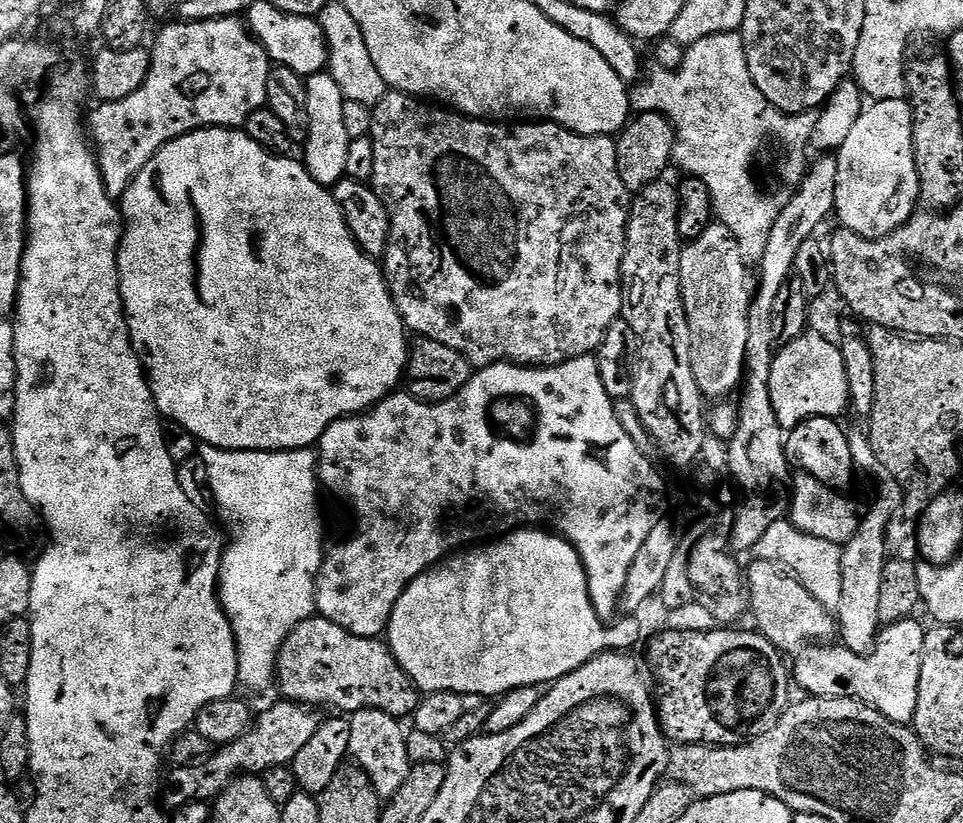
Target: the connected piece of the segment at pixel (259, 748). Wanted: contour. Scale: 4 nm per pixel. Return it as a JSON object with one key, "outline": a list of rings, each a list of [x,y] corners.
{"outline":[[[278,700],[274,706],[255,717],[252,728],[242,737],[221,745],[203,761],[173,767],[169,776],[167,773],[167,785],[169,782],[178,794],[179,803],[187,803],[189,800],[213,801],[239,774],[261,775],[274,765],[289,765],[306,743],[310,742],[320,721],[319,715],[311,707]]]}

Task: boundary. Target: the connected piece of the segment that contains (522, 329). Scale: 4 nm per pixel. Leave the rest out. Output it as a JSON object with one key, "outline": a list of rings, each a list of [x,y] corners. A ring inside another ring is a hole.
{"outline":[[[388,90],[372,108],[371,137],[374,142],[374,174],[370,183],[390,216],[390,242],[382,258],[384,279],[409,333],[434,338],[434,342],[465,356],[477,369],[501,362],[549,368],[579,356],[593,355],[599,349],[606,330],[615,320],[621,319],[624,307],[620,271],[624,265],[630,193],[626,186],[622,186],[622,178],[618,178],[613,137],[583,136],[551,122],[474,120],[455,110],[395,90]]]}

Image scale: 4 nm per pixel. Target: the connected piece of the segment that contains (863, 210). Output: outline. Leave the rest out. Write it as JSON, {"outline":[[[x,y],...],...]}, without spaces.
{"outline":[[[907,99],[878,100],[864,110],[854,128],[835,153],[838,162],[836,175],[835,219],[840,219],[841,229],[858,234],[867,240],[877,240],[898,230],[917,211],[920,199],[918,170],[914,162],[914,138],[912,137],[912,106]]]}

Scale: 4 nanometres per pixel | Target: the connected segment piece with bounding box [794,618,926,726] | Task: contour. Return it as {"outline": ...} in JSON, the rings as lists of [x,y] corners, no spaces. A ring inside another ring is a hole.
{"outline":[[[909,618],[885,624],[868,655],[852,653],[832,642],[812,642],[801,647],[794,664],[794,680],[812,698],[861,700],[896,724],[911,725],[918,706],[918,678],[922,678],[925,625]]]}

